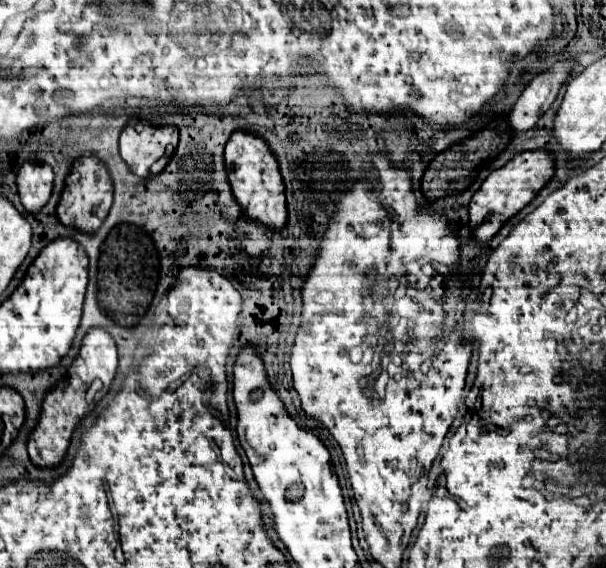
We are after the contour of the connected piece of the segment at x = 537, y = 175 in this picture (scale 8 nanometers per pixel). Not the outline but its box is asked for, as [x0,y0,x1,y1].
[469,150,555,242]

